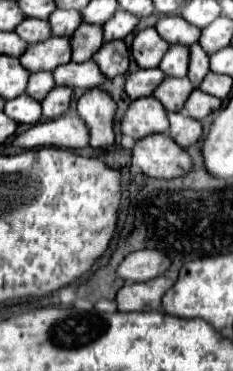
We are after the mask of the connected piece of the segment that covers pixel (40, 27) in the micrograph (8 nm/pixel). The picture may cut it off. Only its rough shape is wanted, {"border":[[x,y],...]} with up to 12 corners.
{"border":[[26,18],[16,34],[28,44],[50,38],[48,20]]}

